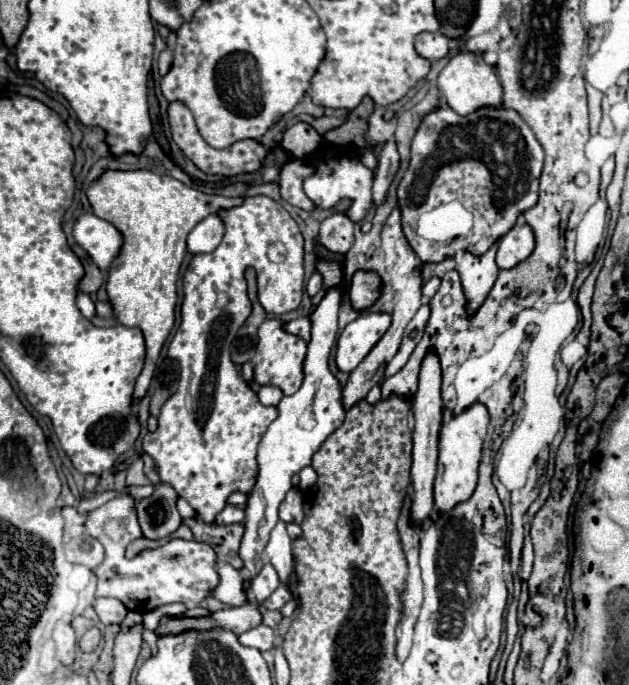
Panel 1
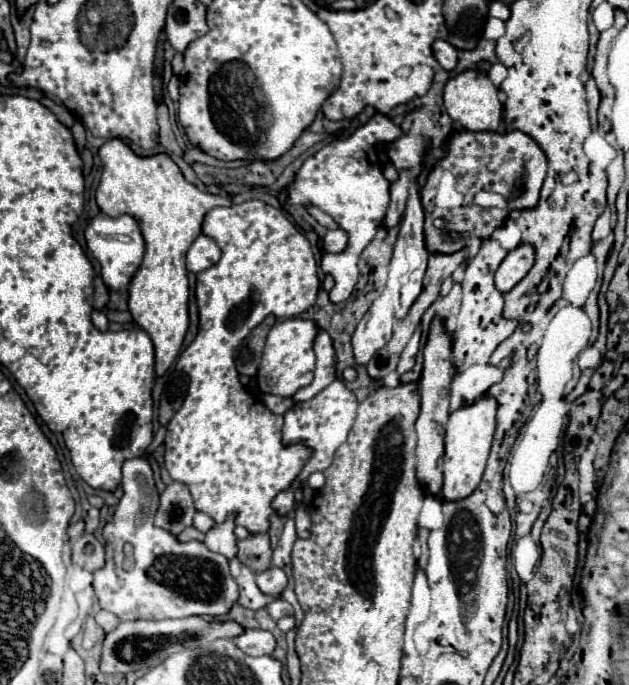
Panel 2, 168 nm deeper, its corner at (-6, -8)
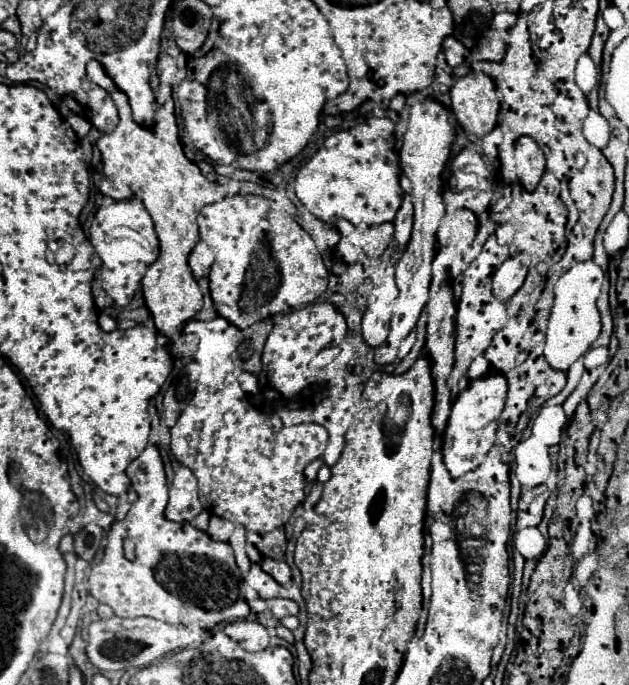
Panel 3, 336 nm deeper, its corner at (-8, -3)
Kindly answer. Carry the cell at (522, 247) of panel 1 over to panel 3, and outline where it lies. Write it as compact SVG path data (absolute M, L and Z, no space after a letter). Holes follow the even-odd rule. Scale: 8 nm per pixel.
M526 253L510 255L492 277L492 293L500 301L508 301L524 283L530 267L530 257Z

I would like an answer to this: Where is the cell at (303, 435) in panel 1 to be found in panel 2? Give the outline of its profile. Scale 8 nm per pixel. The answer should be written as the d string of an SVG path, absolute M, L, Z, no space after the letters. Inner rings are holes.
M334 380L332 384L328 384L322 392L318 392L312 400L308 402L300 402L300 404L294 404L286 414L284 414L284 428L282 428L282 442L286 446L290 444L304 444L312 450L310 454L310 460L306 462L306 466L300 470L298 478L290 484L290 488L282 490L280 494L276 494L276 498L272 500L272 510L278 514L278 516L286 516L292 512L294 508L294 492L298 490L298 486L302 486L308 476L312 472L322 472L330 466L332 458L334 458L334 452L336 448L346 440L352 424L354 424L354 418L356 418L356 408L358 408L358 400L356 396L346 388L346 384L342 380Z

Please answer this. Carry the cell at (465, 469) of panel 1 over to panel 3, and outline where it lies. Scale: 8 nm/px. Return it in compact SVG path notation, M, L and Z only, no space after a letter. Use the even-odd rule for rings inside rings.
M490 373L486 377L480 377L472 381L454 401L450 419L446 423L444 431L444 445L442 445L442 461L450 473L452 479L458 479L466 475L468 471L476 469L492 449L496 441L496 429L498 429L498 417L504 409L506 401L506 379L500 373Z

